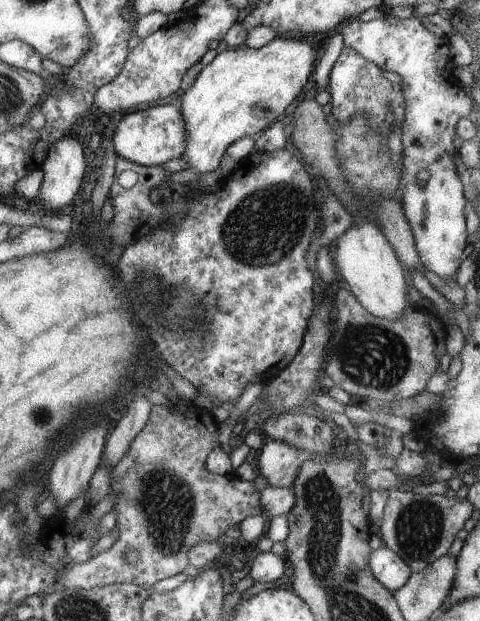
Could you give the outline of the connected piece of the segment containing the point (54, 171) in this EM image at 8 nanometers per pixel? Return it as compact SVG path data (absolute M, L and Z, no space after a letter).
M63 136L56 146L50 150L49 154L46 155L44 162L41 164L41 169L44 172L42 178L41 187L35 203L36 207L46 202L46 211L58 211L64 212L63 207L68 206L72 203L72 199L76 196L80 184L82 184L82 178L86 172L86 158L82 151L82 145L77 139L69 136Z

